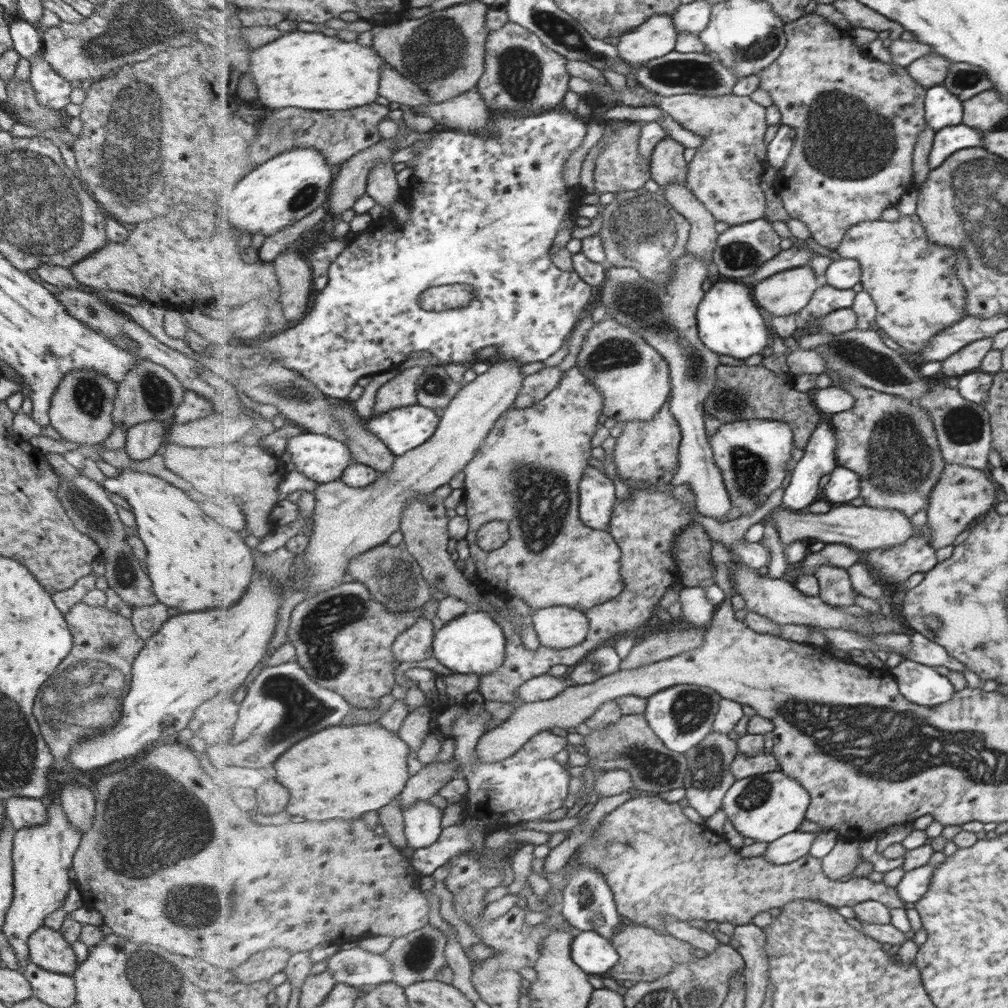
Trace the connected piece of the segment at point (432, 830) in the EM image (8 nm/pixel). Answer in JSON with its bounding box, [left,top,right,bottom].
[403,801,442,850]

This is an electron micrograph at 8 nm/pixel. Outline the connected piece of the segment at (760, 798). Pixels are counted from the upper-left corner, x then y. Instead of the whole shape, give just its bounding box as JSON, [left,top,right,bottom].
[722,770,811,844]

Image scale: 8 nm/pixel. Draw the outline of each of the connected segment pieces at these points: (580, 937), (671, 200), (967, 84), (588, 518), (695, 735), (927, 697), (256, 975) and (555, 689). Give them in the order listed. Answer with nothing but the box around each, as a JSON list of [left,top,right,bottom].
[[571,931,620,976],[661,183,720,274],[941,62,992,102],[580,466,615,530],[645,683,721,754],[890,659,954,706],[237,948,293,984],[518,672,567,703]]

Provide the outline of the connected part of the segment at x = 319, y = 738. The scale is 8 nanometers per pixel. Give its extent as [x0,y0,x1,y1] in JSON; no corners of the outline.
[277,723,411,821]

